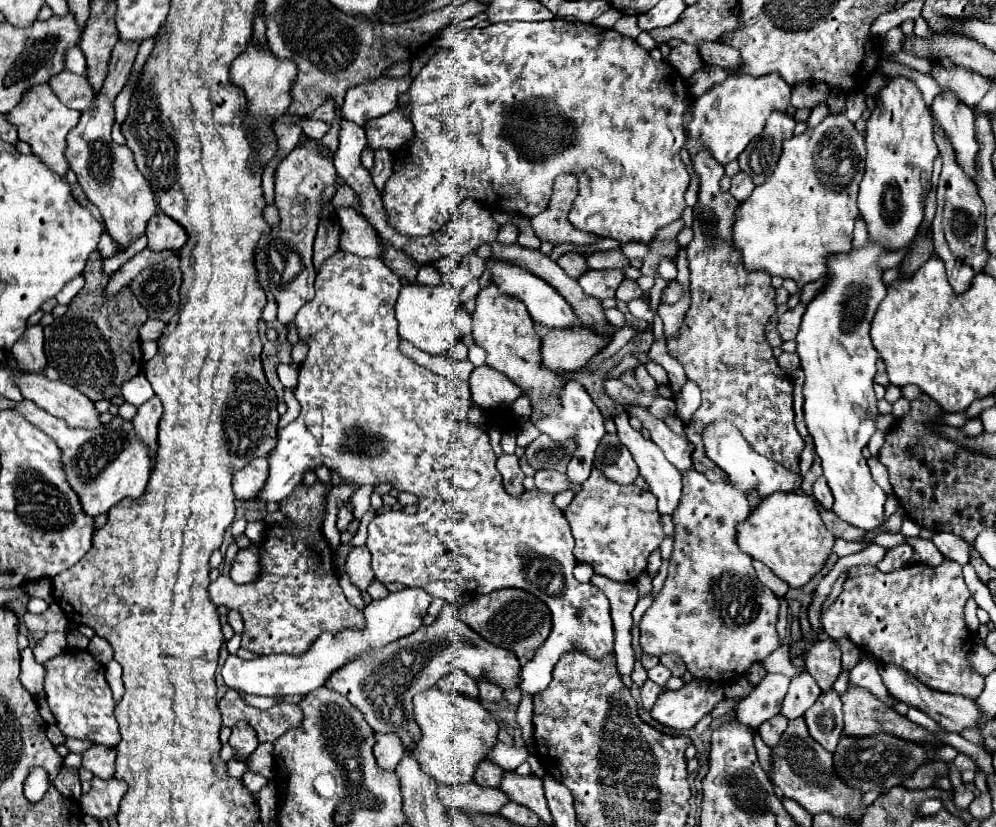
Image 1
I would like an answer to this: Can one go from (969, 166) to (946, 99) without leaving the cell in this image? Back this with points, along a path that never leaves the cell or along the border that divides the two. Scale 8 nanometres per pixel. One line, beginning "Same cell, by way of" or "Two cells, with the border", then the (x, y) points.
Same cell, by way of (954, 130)

